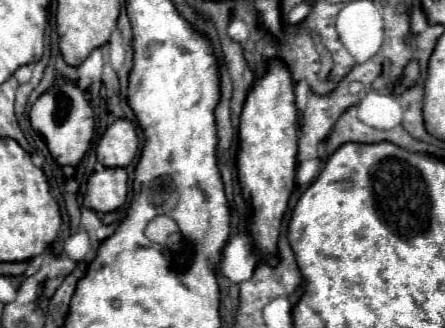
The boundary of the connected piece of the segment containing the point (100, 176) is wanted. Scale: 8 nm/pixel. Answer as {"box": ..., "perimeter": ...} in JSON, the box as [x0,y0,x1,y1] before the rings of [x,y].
{"box":[83,168,127,212],"perimeter":[[[99,168],[87,180],[83,204],[95,212],[111,212],[123,206],[127,198],[125,168]]]}

